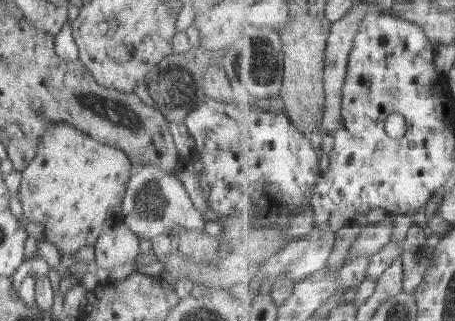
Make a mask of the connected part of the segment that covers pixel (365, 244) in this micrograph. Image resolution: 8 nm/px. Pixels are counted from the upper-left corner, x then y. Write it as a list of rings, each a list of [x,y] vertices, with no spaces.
[[[388,213],[385,221],[379,224],[365,224],[364,231],[355,246],[351,248],[350,259],[360,255],[374,256],[393,242],[394,221],[397,214]]]

